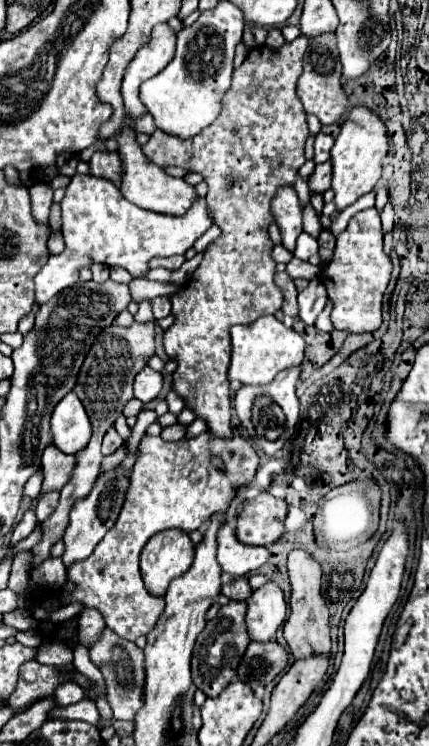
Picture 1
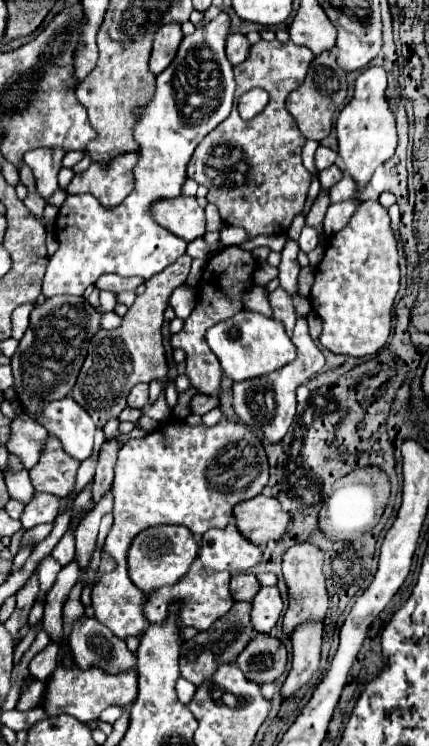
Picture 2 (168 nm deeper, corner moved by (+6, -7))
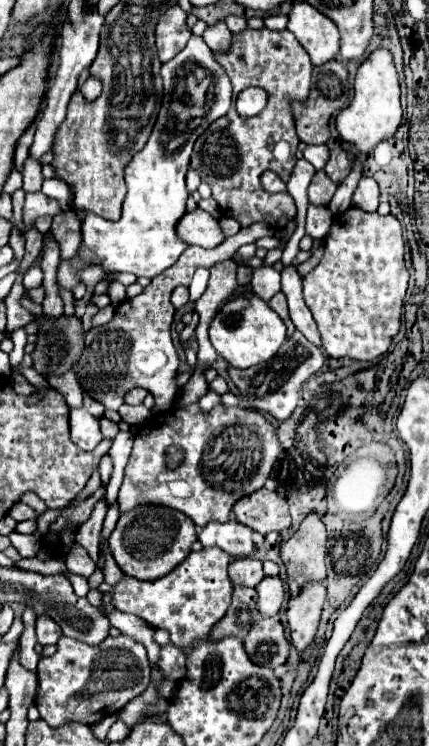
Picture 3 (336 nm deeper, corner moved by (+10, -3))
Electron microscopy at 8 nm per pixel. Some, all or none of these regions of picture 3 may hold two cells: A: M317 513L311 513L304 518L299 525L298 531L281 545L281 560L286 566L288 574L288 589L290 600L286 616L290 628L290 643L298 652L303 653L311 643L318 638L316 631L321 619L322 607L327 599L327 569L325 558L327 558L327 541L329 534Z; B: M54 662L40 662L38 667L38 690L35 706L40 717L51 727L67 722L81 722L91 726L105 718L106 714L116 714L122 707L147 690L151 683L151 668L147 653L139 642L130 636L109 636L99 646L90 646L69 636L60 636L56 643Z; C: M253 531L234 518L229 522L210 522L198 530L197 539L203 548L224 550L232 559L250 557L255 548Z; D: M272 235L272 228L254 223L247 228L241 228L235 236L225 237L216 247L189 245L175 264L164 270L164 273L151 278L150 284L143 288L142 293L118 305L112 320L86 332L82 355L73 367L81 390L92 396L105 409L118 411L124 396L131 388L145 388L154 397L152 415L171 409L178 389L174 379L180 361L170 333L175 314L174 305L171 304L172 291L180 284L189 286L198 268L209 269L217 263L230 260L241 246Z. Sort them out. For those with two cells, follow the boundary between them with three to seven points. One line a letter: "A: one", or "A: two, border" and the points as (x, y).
A: two, border (324, 582), (310, 582), (294, 598), (290, 599)
B: one
C: one
D: one

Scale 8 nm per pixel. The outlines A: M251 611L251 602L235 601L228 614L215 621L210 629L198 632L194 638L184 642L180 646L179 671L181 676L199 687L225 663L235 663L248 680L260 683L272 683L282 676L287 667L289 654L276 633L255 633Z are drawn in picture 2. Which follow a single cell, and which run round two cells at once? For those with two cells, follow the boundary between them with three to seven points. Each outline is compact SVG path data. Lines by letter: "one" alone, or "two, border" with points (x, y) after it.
A: two, border (255, 633), (240, 651), (234, 660), (235, 662)

